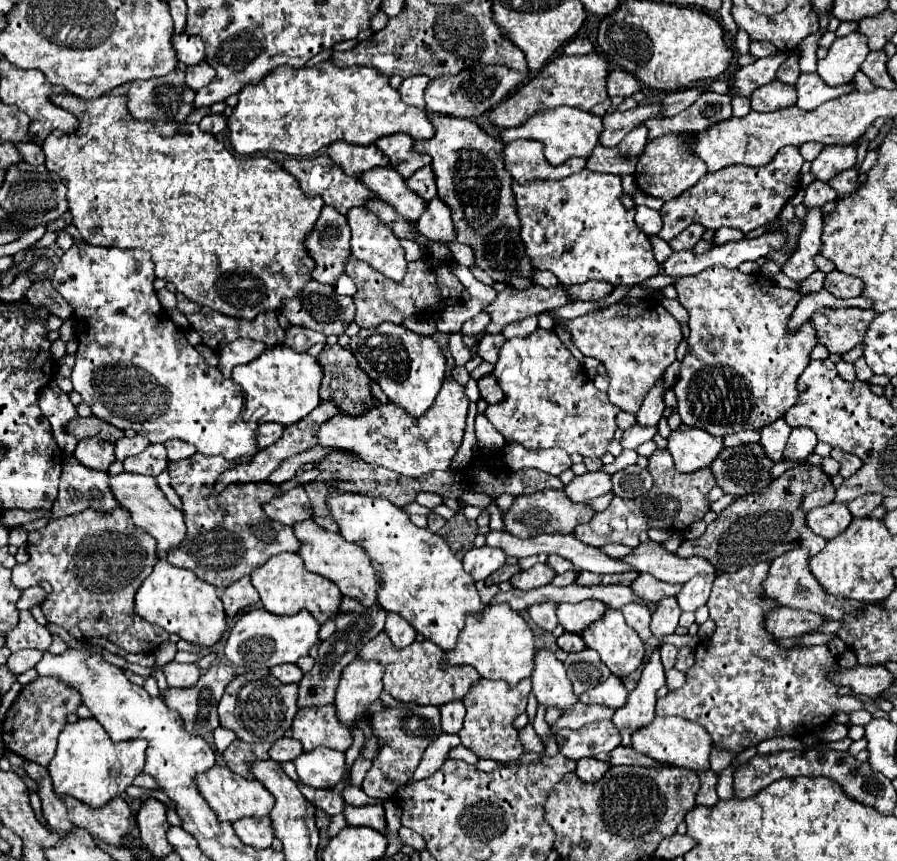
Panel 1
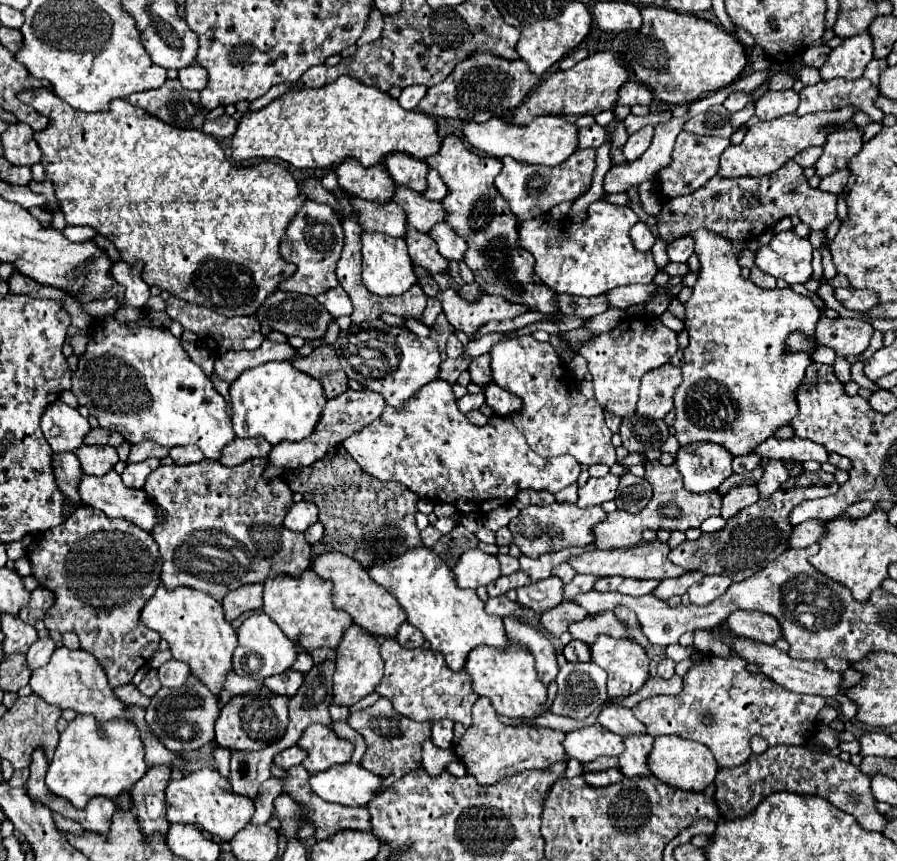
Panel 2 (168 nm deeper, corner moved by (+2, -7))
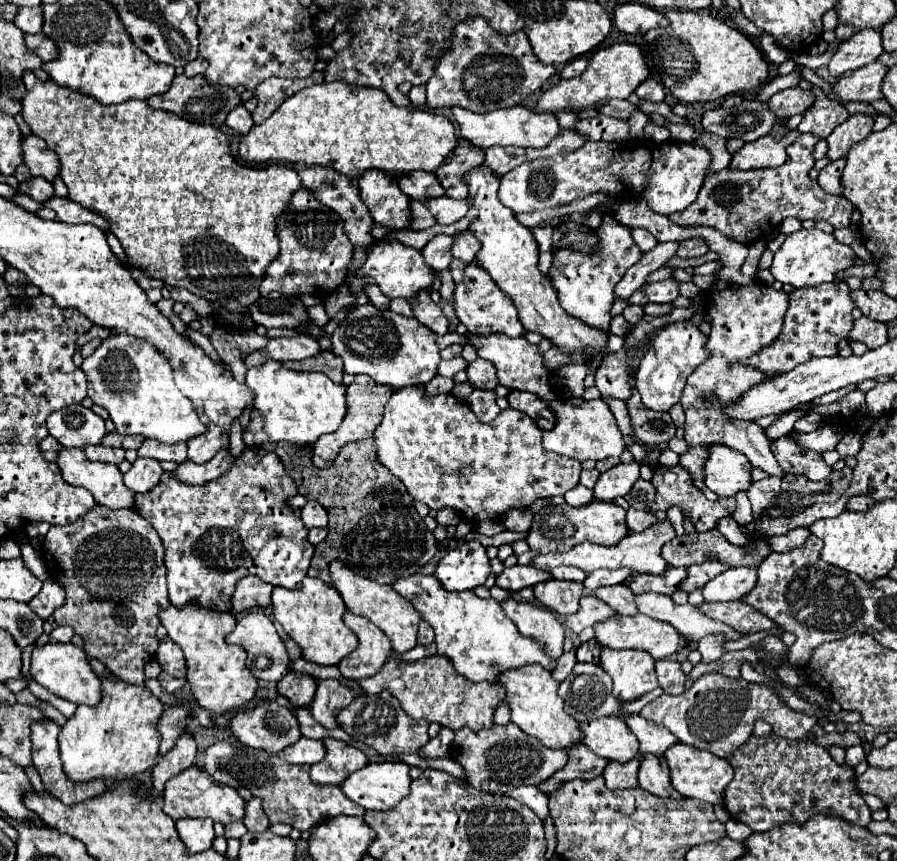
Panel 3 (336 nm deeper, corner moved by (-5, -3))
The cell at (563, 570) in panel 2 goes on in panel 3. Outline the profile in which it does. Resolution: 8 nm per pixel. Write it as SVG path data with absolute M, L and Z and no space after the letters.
M559 566L551 574L555 580L577 580L577 582L583 582L587 576L581 568L571 568L571 566Z

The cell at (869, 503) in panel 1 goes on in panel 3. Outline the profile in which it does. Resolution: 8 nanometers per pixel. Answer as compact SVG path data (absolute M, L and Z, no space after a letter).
M851 496L851 500L847 500L847 510L851 512L863 512L867 508L871 508L875 504L873 498L867 496Z

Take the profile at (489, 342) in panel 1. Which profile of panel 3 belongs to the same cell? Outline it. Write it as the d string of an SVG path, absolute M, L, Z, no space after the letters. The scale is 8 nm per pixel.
M477 358L475 362L471 362L467 366L467 376L469 376L469 382L473 388L479 388L479 390L495 390L495 384L497 384L497 374L495 374L495 368L491 362L483 360L483 358Z

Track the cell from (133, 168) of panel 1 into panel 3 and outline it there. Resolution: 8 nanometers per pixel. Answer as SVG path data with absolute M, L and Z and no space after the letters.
M29 70L23 72L23 84L27 86L27 94L21 102L23 104L23 112L21 112L23 120L31 126L35 136L43 138L47 142L47 146L57 152L59 162L61 162L61 178L63 178L65 186L69 188L69 198L79 202L83 208L107 218L107 222L111 226L111 232L117 236L117 240L125 248L129 264L133 268L139 268L149 278L163 280L165 286L187 288L187 290L191 290L191 294L199 294L201 298L207 298L211 302L215 302L215 300L237 300L243 306L251 306L259 298L259 284L263 280L263 270L279 254L279 240L277 240L277 234L275 234L275 230L277 230L275 218L285 212L285 208L291 200L291 194L301 188L299 174L295 174L293 168L287 168L283 164L271 164L267 168L241 166L233 160L231 150L229 150L229 140L219 128L193 124L193 122L187 122L187 120L179 118L177 114L163 112L163 110L153 110L147 102L141 102L141 100L131 100L131 102L123 102L119 106L109 108L109 106L103 106L103 104L95 102L95 98L83 98L83 94L75 94L75 90L55 86L55 82L51 82L51 80L41 82Z

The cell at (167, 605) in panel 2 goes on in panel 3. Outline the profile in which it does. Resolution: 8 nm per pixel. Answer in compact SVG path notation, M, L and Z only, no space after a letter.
M169 606L159 614L161 624L167 628L167 636L181 646L187 660L187 682L195 702L219 716L231 710L245 710L253 704L257 694L257 680L247 668L247 654L241 646L225 642L225 636L235 626L231 612L213 612L199 606L185 606L177 610Z

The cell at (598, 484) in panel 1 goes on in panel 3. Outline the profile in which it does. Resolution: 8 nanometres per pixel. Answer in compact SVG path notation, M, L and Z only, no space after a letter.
M619 462L611 470L603 472L601 478L599 478L599 482L593 488L595 498L611 502L611 500L615 500L619 496L629 494L629 490L633 488L633 484L639 480L639 468L641 466L637 462L629 462L629 464Z

